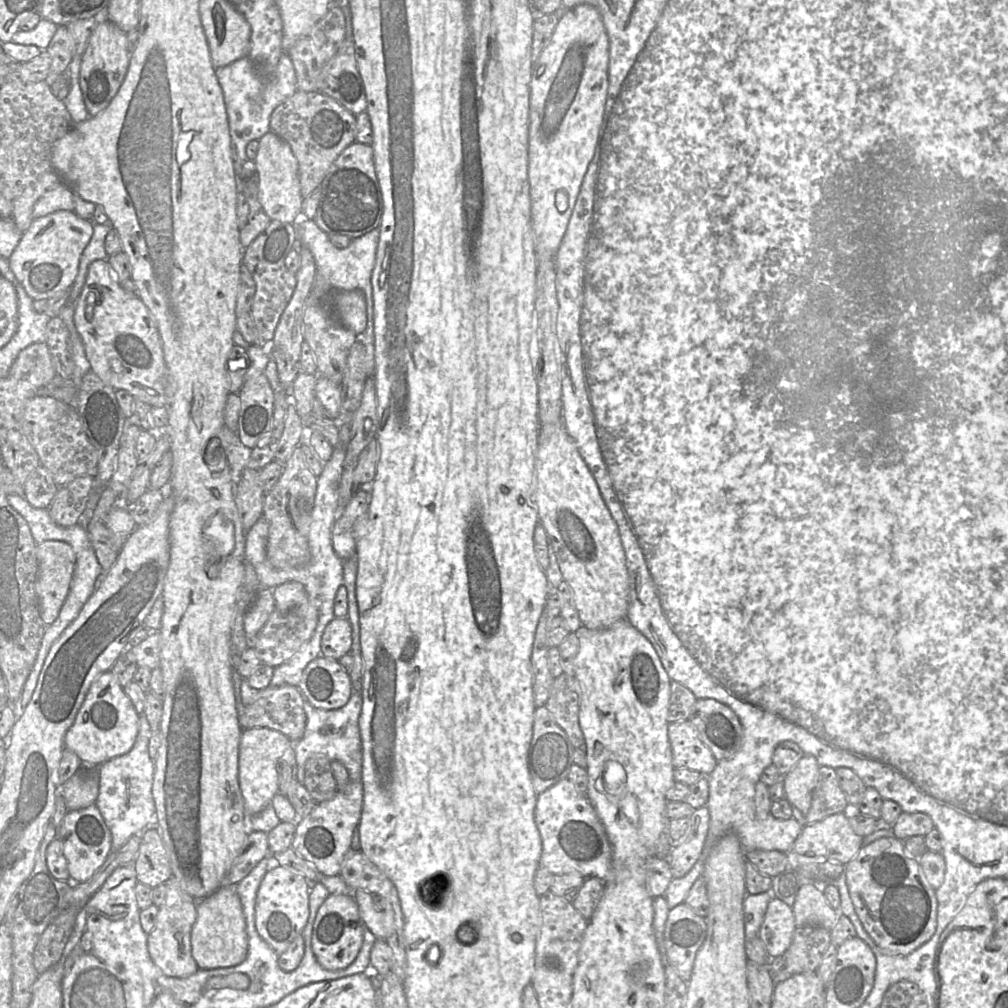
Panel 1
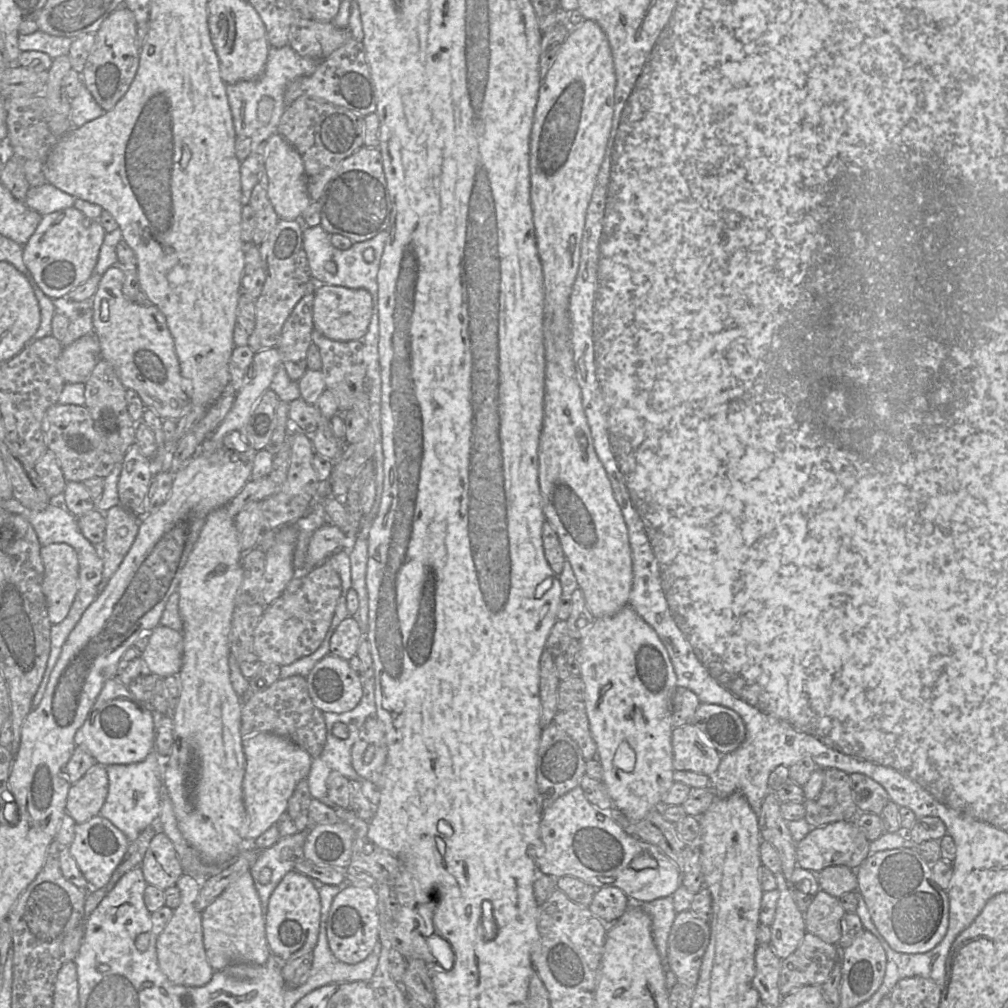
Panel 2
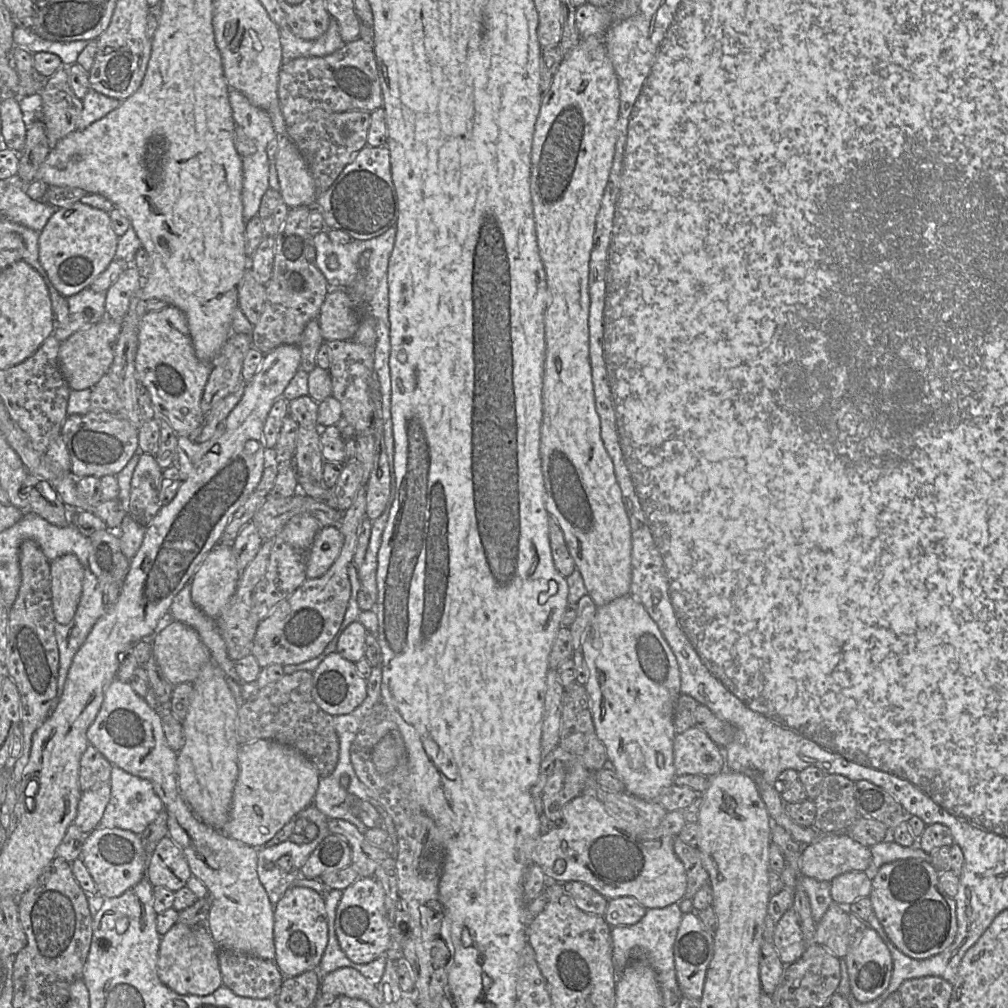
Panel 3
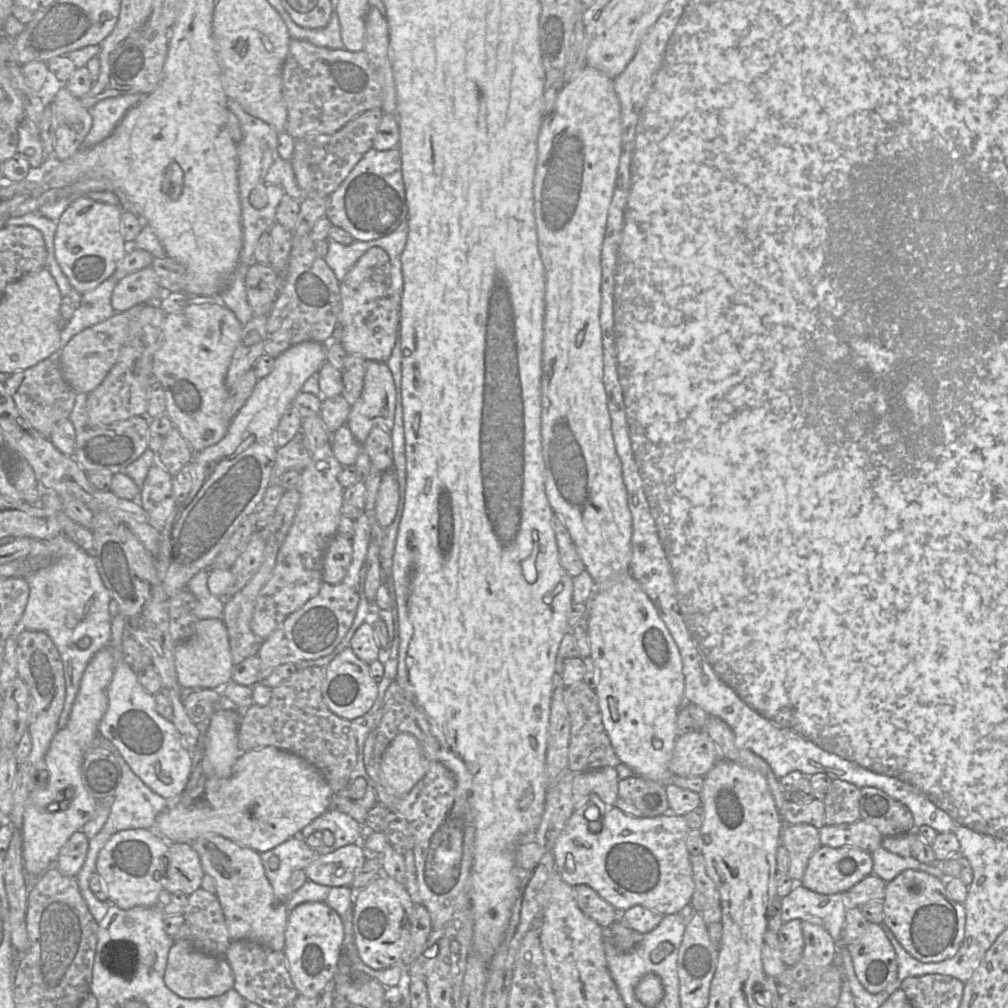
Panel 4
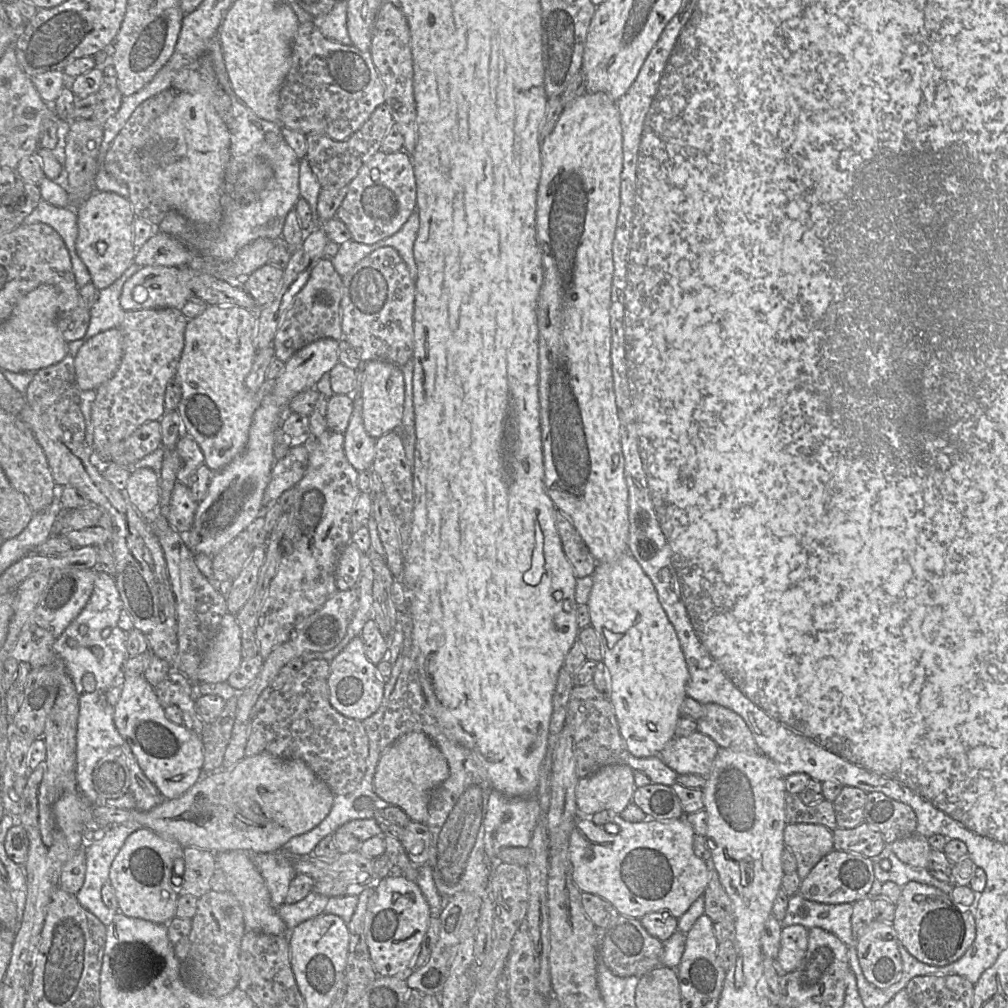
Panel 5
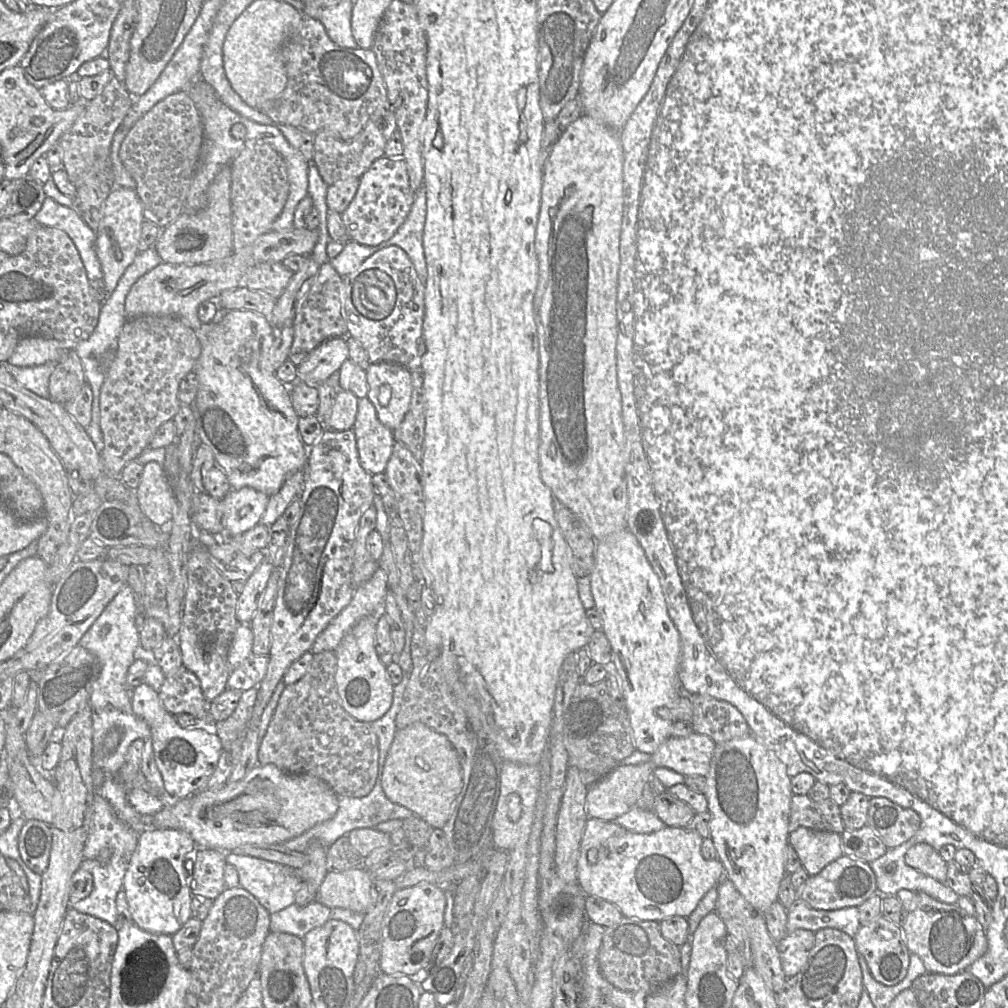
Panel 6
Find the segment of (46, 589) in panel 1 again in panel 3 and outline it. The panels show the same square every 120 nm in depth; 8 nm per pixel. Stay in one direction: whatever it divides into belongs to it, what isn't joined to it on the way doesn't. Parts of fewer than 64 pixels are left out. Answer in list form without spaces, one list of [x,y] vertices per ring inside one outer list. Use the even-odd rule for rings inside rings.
[[[73,554],[50,562],[52,608],[57,623],[66,625],[74,617],[82,594],[83,567]]]

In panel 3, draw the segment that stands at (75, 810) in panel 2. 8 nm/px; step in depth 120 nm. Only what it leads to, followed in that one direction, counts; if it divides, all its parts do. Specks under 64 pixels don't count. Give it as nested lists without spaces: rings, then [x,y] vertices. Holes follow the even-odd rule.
[[[110,782],[99,783],[82,792],[74,820],[74,824],[79,830],[88,835],[98,827],[110,797]]]

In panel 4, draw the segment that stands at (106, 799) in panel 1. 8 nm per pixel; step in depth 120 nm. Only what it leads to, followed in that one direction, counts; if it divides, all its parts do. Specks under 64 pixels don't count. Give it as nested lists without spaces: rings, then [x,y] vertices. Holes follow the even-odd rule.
[[[118,754],[117,761],[121,768],[121,779],[117,787],[115,796],[110,806],[109,816],[101,831],[92,839],[99,835],[101,839],[108,840],[117,831],[137,827],[137,829],[151,829],[154,826],[156,817],[165,809],[167,799],[154,793],[142,780],[136,776],[123,757]]]

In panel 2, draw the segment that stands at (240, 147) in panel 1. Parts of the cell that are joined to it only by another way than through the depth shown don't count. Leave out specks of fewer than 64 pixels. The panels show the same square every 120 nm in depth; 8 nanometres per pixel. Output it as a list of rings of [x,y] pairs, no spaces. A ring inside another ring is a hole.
[[[288,44],[281,48],[270,47],[266,67],[263,74],[251,81],[241,81],[227,84],[226,93],[231,109],[236,136],[251,139],[251,153],[254,153],[262,141],[277,133],[281,116],[285,110],[284,95],[290,83],[300,77],[311,75],[322,60],[301,56]],[[262,97],[269,97],[273,101],[271,118],[267,123],[261,123],[257,118],[257,107]]]

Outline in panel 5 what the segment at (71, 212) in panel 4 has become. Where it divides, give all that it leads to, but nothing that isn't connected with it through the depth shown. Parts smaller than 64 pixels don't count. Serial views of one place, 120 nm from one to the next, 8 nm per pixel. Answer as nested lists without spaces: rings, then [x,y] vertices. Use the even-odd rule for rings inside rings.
[[[96,191],[76,210],[76,252],[91,275],[91,283],[102,290],[114,283],[134,263],[133,222],[136,215],[128,197]]]

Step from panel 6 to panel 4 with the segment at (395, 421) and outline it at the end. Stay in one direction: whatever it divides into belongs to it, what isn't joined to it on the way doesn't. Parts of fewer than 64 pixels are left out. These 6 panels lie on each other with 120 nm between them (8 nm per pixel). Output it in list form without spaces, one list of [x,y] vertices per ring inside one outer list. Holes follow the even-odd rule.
[[[368,362],[361,395],[351,406],[346,426],[350,429],[356,441],[363,444],[374,427],[380,427],[387,432],[391,432],[395,410],[396,388],[390,369],[385,362]]]

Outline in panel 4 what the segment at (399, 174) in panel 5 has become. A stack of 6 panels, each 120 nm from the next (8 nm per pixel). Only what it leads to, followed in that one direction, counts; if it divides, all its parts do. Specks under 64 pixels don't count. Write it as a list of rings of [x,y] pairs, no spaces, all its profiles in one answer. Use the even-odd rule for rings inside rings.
[[[398,148],[370,149],[354,166],[341,185],[328,196],[326,218],[333,226],[347,231],[356,241],[371,241],[394,232],[402,222],[407,222],[408,207],[402,177],[402,160]]]

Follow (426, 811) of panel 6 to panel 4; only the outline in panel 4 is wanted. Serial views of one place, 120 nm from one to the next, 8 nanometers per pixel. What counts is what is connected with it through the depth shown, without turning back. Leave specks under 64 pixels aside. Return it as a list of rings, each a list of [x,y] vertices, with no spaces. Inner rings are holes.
[[[399,733],[384,751],[381,782],[390,794],[404,796],[424,777],[428,760],[416,736]]]

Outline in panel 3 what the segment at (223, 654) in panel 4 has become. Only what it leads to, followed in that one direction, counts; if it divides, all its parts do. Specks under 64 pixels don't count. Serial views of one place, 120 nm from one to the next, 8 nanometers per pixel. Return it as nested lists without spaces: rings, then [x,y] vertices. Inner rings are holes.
[[[165,620],[163,628],[151,637],[150,643],[152,656],[173,686],[181,683],[192,684],[197,679],[202,667],[213,661],[208,647],[203,643],[197,631],[179,621]]]

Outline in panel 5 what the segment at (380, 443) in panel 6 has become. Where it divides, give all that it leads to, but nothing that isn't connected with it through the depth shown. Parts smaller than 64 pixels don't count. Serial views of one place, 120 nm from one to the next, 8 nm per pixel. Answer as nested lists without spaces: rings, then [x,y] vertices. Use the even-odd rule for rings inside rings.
[[[361,398],[353,400],[353,413],[344,432],[343,449],[347,460],[357,471],[368,471],[375,456],[376,439],[368,435],[364,428]]]

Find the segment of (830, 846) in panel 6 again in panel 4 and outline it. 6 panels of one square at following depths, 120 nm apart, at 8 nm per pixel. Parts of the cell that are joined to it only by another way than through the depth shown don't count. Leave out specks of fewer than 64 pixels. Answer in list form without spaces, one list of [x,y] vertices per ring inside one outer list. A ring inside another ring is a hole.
[[[807,823],[785,824],[781,833],[781,844],[789,853],[787,875],[796,883],[801,883],[810,857],[822,845],[819,829]]]

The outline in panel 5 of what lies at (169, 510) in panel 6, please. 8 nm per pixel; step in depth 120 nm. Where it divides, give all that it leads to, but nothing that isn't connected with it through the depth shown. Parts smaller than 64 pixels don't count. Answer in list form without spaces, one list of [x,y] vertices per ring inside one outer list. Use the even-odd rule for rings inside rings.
[[[151,468],[131,472],[126,491],[135,509],[149,522],[160,516],[160,479]]]

